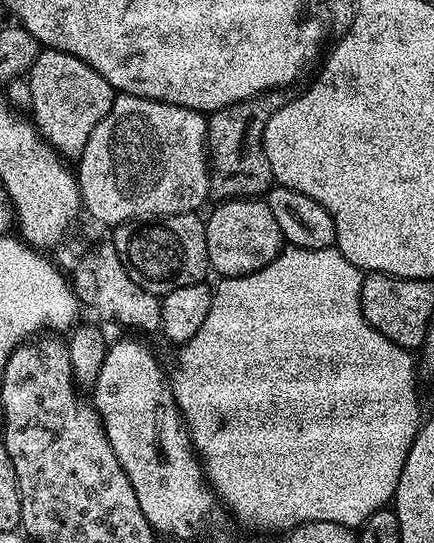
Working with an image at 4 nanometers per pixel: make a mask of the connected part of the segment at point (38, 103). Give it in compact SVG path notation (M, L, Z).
M56 49L40 52L26 74L26 81L27 93L31 96L30 116L40 137L64 158L78 158L85 143L89 143L89 135L93 135L93 127L109 115L117 96L115 90L93 67Z

